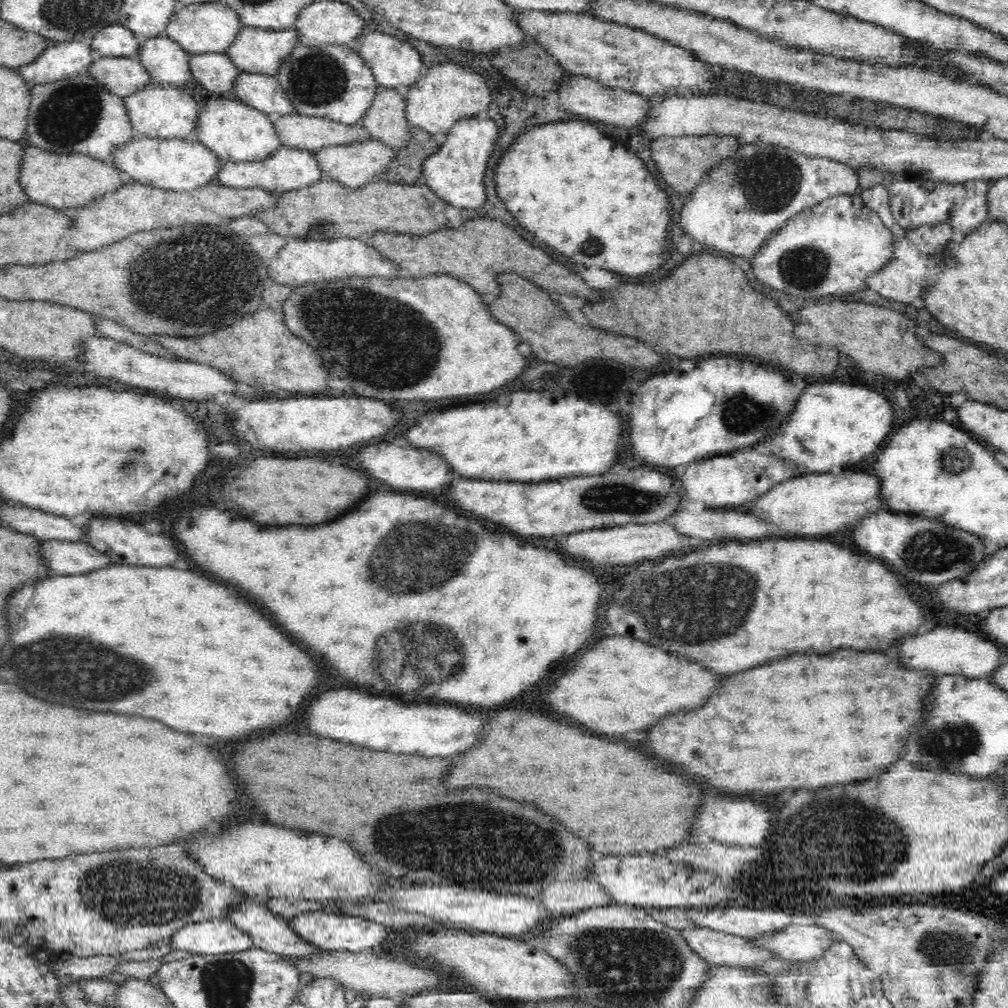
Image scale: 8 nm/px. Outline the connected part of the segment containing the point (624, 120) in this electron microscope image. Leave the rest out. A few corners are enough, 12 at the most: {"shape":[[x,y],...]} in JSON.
{"shape":[[590,75],[560,82],[574,114],[633,130],[647,99]]}

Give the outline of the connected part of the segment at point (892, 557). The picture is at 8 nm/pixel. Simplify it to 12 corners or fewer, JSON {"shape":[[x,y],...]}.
{"shape":[[890,509],[852,532],[916,582],[960,580],[989,556],[980,535]]}

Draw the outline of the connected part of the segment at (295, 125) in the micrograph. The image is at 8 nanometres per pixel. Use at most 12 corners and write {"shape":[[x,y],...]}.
{"shape":[[286,113],[273,117],[284,147],[317,151],[369,139],[360,123]]}

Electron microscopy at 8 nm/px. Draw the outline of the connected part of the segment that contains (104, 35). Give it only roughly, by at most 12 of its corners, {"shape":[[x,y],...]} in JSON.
{"shape":[[120,24],[105,26],[90,44],[95,58],[134,57],[141,45]]}

